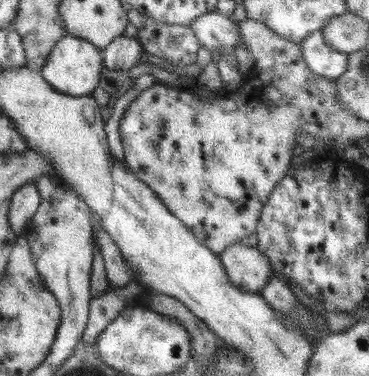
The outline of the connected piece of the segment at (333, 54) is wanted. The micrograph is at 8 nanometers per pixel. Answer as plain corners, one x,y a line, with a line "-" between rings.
321,30
313,31
301,43
306,66
321,77
336,80
345,73
348,53
329,47

